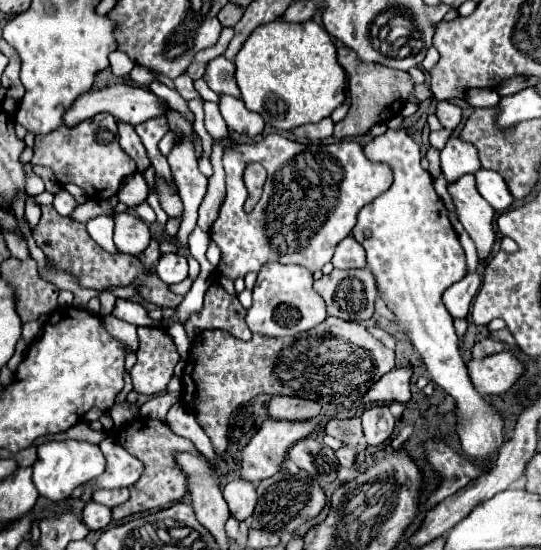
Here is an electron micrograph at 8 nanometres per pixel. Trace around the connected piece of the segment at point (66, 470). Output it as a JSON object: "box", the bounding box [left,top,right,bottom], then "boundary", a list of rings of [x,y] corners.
{"box":[33,440,105,500],"boundary":[[[51,440],[43,442],[37,450],[37,462],[33,464],[33,484],[37,486],[41,496],[49,500],[65,500],[77,486],[89,482],[91,478],[97,478],[103,470],[105,470],[105,456],[97,444],[79,440],[63,440],[63,442]]]}

